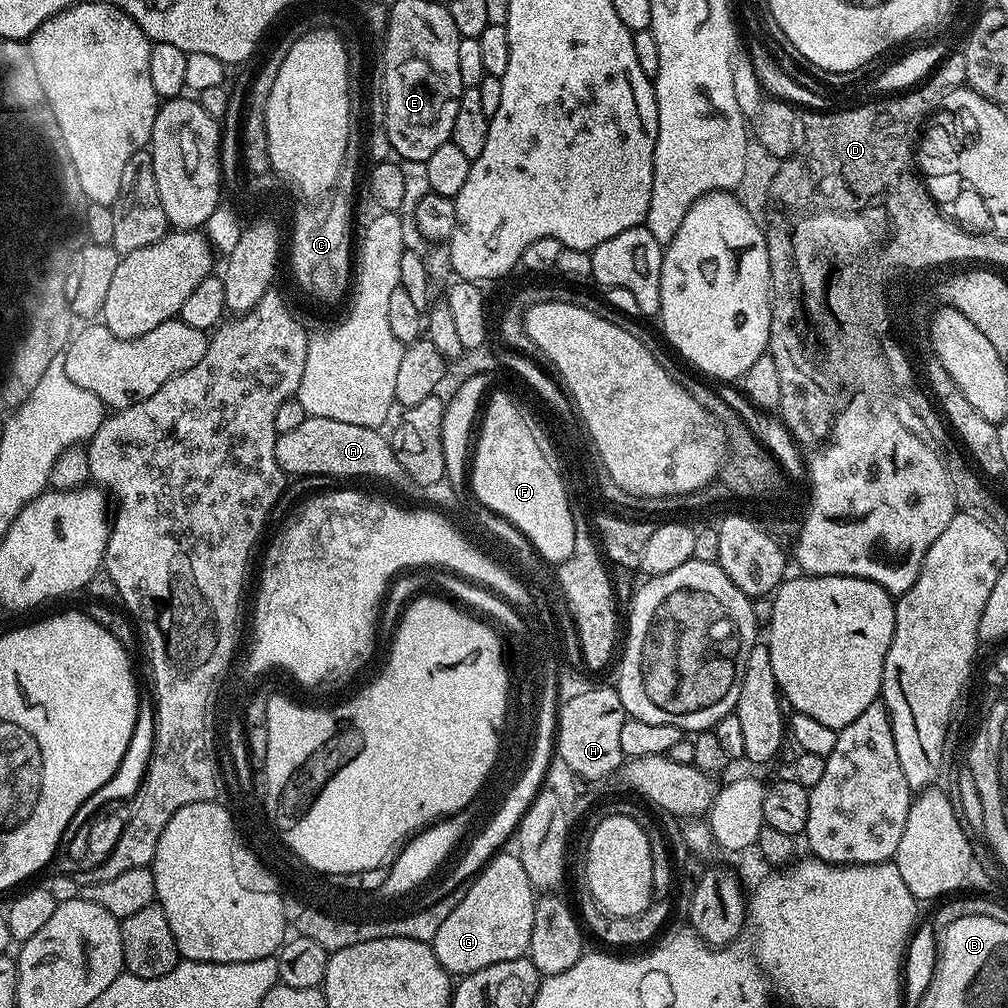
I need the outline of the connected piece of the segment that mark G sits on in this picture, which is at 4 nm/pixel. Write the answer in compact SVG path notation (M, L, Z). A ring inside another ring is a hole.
M506 851L492 856L491 860L480 869L475 879L467 885L466 896L462 902L447 915L446 922L442 923L430 942L438 962L453 977L468 976L474 970L494 966L494 962L517 960L527 953L538 896L530 878L526 878L526 870L522 870L522 862L511 851Z

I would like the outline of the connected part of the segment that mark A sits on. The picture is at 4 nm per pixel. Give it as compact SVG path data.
M305 415L298 430L277 436L274 454L278 458L278 466L282 466L289 477L377 476L380 480L388 480L400 472L400 463L396 461L389 437L381 429L334 422L334 418Z

